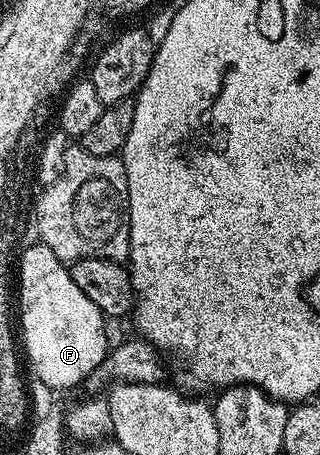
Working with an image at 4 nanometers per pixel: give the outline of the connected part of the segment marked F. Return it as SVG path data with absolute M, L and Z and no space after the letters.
M34 245L25 247L23 255L20 253L17 258L18 297L23 302L27 342L34 359L30 368L34 377L39 377L51 390L82 387L107 354L108 323L97 304L73 284L68 263L60 260L53 248Z

